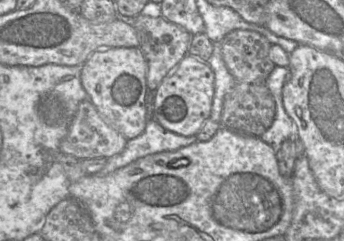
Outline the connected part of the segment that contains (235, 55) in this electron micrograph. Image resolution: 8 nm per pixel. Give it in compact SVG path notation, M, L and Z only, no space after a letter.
M236 29L222 39L223 60L235 79L234 86L224 98L220 119L222 128L260 137L272 125L276 105L266 80L276 65L270 59L270 47L271 43L265 36L251 30Z

